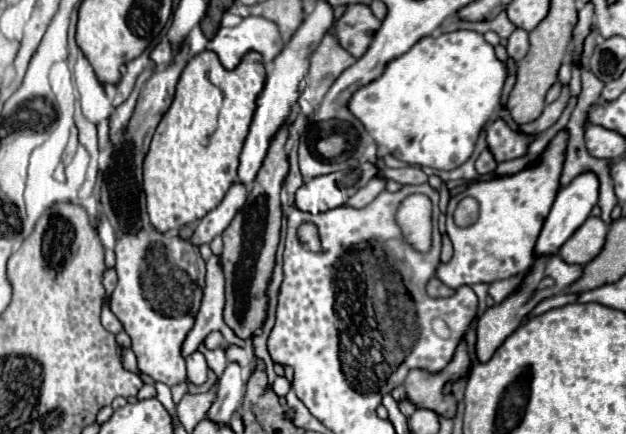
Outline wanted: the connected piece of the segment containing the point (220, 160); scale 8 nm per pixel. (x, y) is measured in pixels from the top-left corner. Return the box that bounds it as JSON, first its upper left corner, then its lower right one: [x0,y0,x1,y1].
[144,50,266,232]

